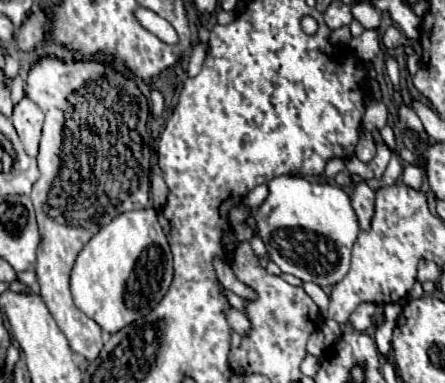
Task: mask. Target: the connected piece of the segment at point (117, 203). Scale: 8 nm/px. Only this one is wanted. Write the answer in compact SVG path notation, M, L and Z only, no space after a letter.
M41 59L33 65L27 77L25 87L27 97L39 105L45 115L41 147L37 155L37 165L41 177L33 185L31 201L37 213L41 245L37 249L37 279L41 287L41 299L45 301L49 313L57 321L57 327L65 333L71 349L81 353L87 361L99 357L103 347L101 329L87 315L75 307L71 291L69 291L69 273L75 263L77 253L83 245L101 229L101 225L111 223L117 215L131 209L145 209L149 203L149 157L151 149L143 141L147 135L145 123L149 117L147 99L139 91L137 83L127 75L115 71L109 63L99 61L79 61L79 63L63 63L59 59Z

